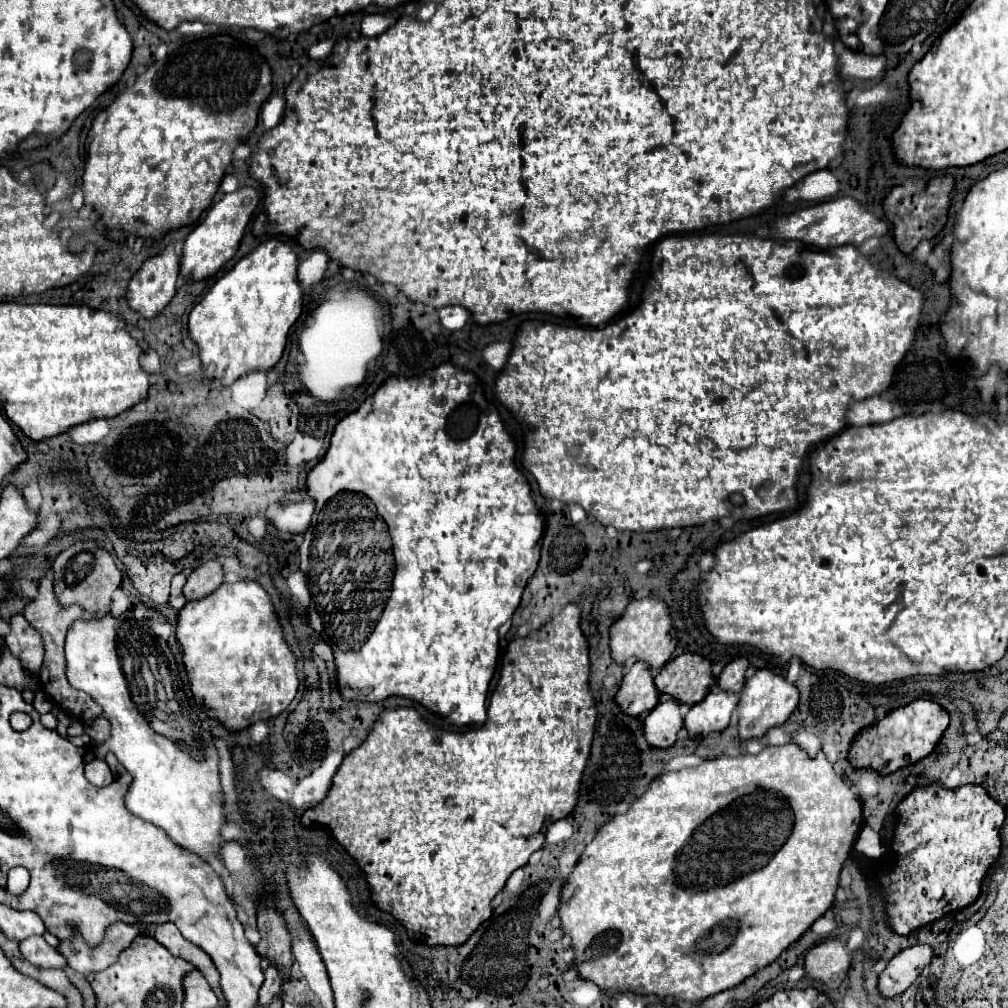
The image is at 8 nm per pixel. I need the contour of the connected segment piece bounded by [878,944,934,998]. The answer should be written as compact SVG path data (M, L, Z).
M916 944L900 954L896 954L878 980L878 990L884 998L900 996L916 978L918 974L930 966L934 950L930 944Z

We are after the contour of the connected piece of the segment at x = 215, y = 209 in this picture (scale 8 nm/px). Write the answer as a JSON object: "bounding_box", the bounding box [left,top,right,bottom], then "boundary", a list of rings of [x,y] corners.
{"bounding_box":[180,186,258,280],"boundary":[[[244,186],[230,194],[224,194],[224,198],[206,212],[206,218],[196,224],[182,248],[180,272],[186,280],[202,280],[214,276],[222,268],[222,264],[226,264],[236,254],[244,230],[252,218],[252,212],[258,206],[258,200],[258,190],[252,186]]]}

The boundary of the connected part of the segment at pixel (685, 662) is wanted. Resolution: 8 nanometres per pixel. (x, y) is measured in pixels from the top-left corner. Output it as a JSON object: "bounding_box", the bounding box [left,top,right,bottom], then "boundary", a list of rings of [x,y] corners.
{"bounding_box":[656,652,716,704],"boundary":[[[692,652],[670,660],[656,676],[656,688],[664,694],[674,696],[682,704],[698,704],[704,696],[716,688],[716,678],[712,674],[712,662]]]}

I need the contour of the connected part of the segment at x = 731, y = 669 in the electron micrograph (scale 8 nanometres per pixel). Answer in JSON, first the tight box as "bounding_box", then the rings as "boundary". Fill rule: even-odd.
{"bounding_box":[718,656,750,692],"boundary":[[[740,656],[736,660],[732,660],[724,672],[718,676],[718,684],[724,688],[724,690],[732,690],[732,692],[740,692],[744,688],[744,682],[746,682],[746,670],[748,670],[750,662],[748,658]]]}

